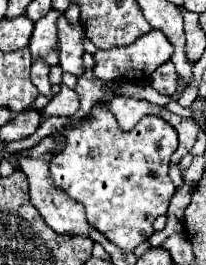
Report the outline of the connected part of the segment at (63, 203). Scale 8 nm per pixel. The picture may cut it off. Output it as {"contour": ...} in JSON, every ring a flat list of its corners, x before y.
{"contour":[[50,154,48,158,18,158,20,170,28,176,30,182,30,202,40,210,44,222,58,234,68,234,68,236,88,236,90,234,90,224,86,222,84,208,78,202,72,202,70,198,64,198,62,194,54,196,54,190,48,184,48,166,50,166]]}

